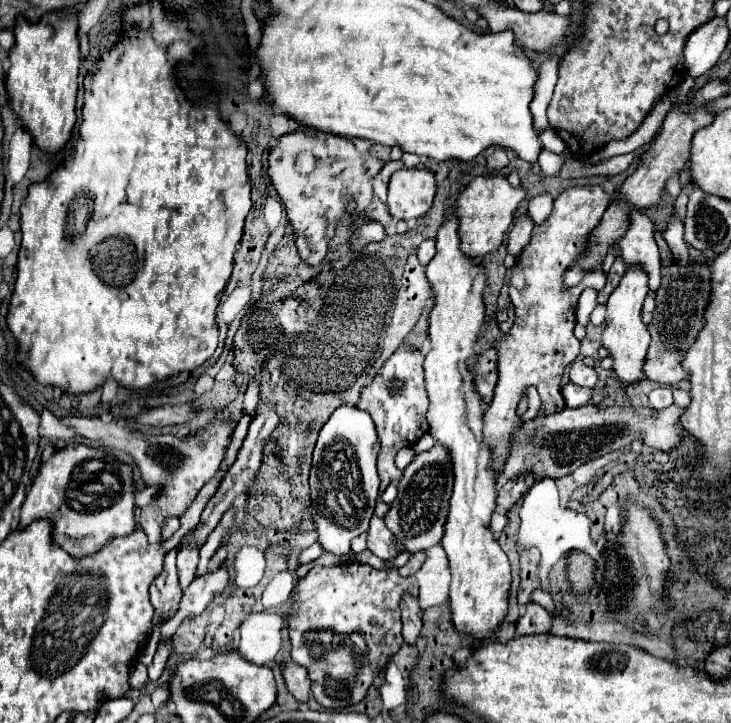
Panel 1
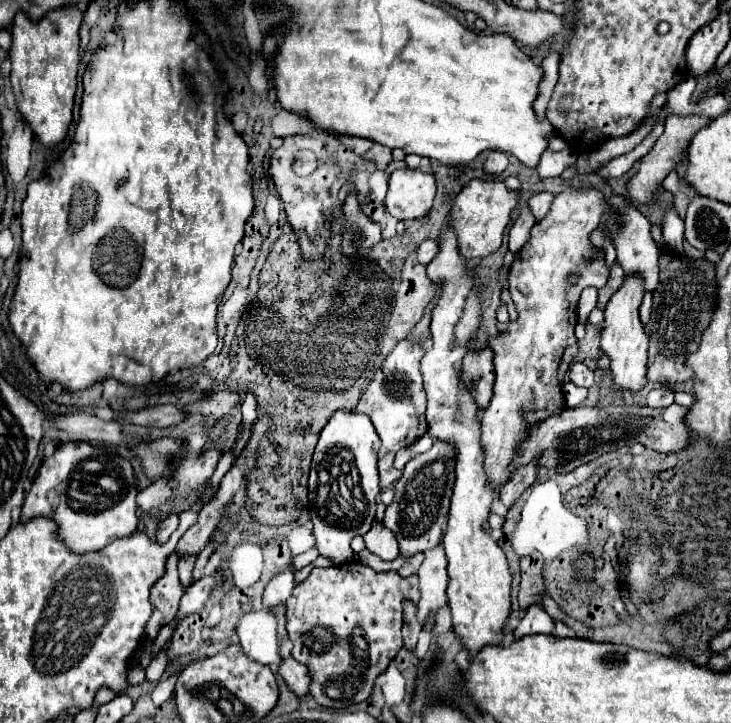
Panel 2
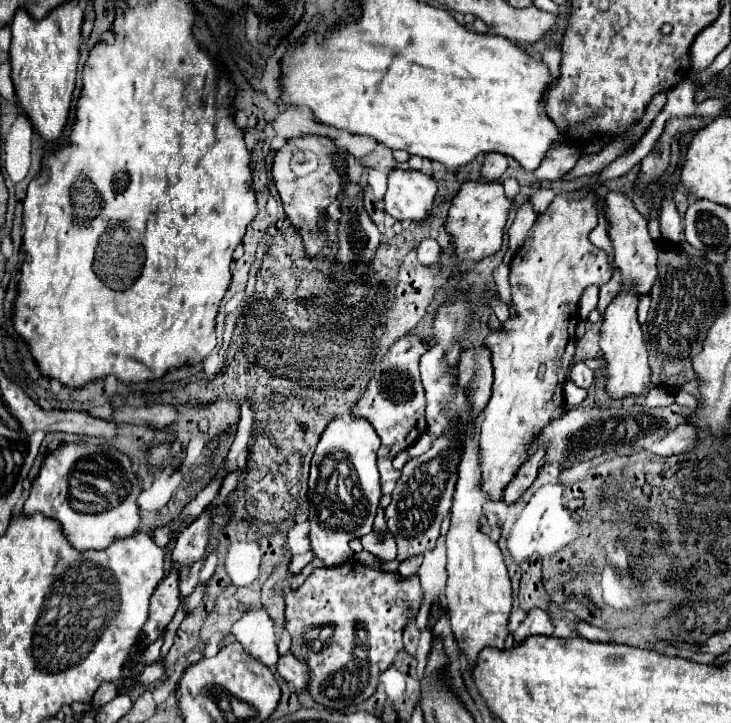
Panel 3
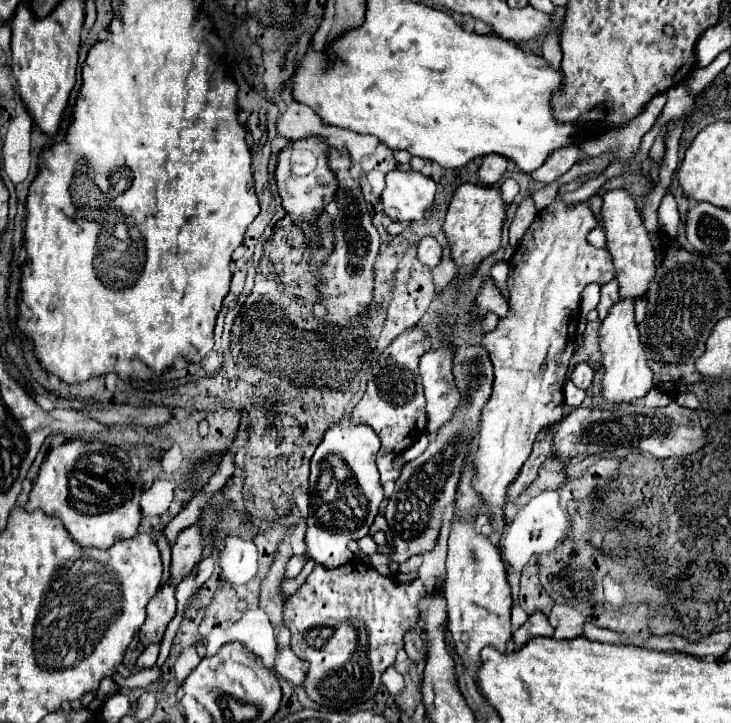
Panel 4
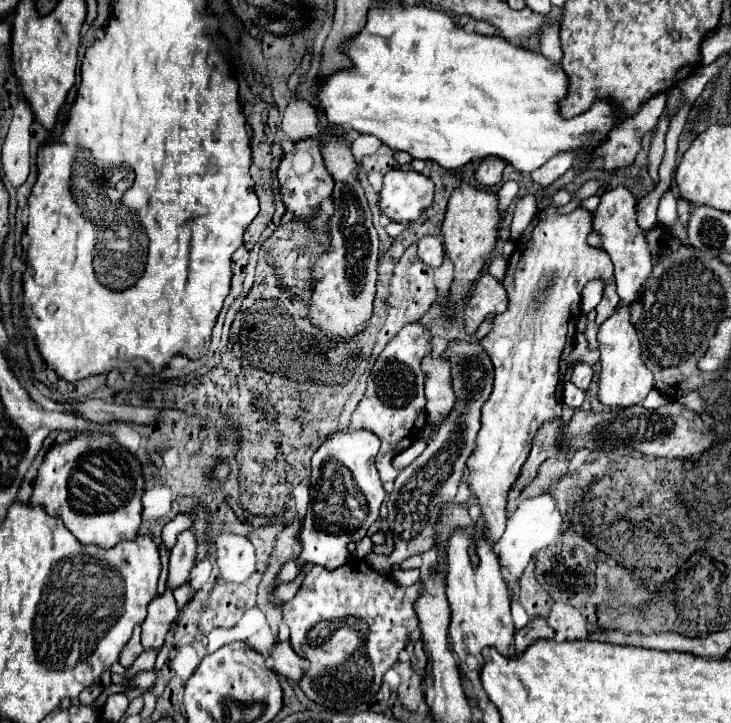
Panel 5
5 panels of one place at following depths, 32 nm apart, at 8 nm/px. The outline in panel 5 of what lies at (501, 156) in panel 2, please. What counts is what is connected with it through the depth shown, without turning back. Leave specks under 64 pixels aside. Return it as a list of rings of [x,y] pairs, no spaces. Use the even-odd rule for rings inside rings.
[[[488,156],[482,160],[482,164],[476,170],[476,180],[480,186],[494,186],[502,180],[502,172],[506,168],[504,160],[498,160],[496,156]]]

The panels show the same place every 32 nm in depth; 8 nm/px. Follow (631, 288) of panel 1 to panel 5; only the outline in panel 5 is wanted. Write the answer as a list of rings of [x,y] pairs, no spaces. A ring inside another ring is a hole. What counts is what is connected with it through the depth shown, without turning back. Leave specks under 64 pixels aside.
[[[616,306],[616,312],[598,330],[600,344],[600,388],[598,398],[606,406],[632,406],[648,396],[654,388],[652,372],[642,360],[642,346],[634,324],[630,322],[630,306]]]

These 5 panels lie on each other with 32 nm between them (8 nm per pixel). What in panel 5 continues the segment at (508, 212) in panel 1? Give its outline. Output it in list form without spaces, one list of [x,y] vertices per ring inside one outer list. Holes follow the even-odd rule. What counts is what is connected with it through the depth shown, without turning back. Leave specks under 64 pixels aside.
[[[462,184],[452,192],[452,198],[446,208],[446,218],[442,222],[442,236],[446,254],[454,264],[454,282],[450,286],[452,300],[462,300],[472,284],[478,278],[482,264],[494,252],[498,244],[498,226],[502,214],[498,210],[498,194],[490,190],[482,190],[470,184]]]

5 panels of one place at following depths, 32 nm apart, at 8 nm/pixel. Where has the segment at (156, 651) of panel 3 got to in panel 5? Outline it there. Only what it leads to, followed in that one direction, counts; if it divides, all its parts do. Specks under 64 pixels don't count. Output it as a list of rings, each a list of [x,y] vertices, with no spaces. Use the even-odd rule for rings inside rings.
[[[144,650],[144,652],[136,658],[136,662],[126,670],[124,677],[129,680],[138,674],[138,672],[142,672],[142,670],[150,670],[150,668],[154,668],[156,654],[158,654],[156,650]]]

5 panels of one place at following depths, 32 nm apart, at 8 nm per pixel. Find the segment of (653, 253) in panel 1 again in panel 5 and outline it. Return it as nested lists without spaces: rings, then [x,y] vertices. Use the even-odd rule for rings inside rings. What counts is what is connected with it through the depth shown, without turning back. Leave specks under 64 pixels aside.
[[[618,186],[604,192],[604,196],[600,198],[600,206],[594,214],[594,230],[602,234],[602,248],[610,254],[614,262],[614,280],[618,286],[620,304],[632,304],[634,300],[638,300],[648,276],[652,274],[652,254],[648,248],[646,232],[638,226],[636,202],[628,188]]]

